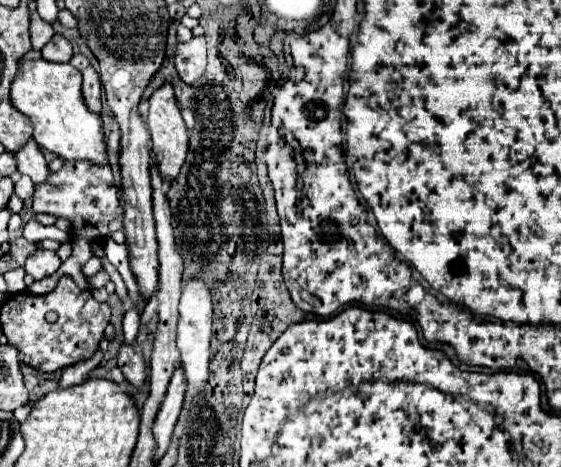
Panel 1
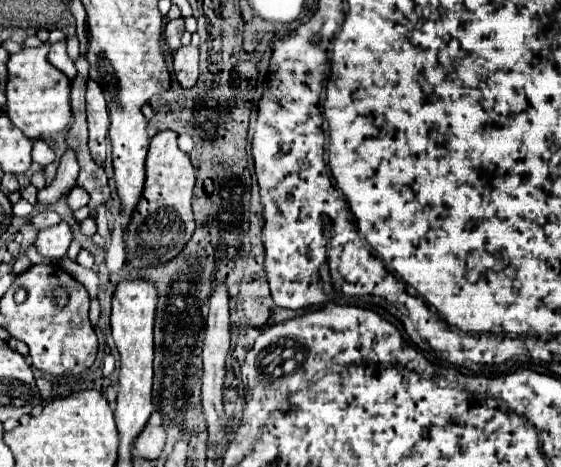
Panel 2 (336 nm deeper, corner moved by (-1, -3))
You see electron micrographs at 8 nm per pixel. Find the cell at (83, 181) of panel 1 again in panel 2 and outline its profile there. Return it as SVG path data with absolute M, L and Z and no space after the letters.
M88 80L88 90L86 90L86 112L88 112L90 156L94 158L96 164L102 164L106 160L106 134L108 134L110 118L104 102L104 94L100 86L92 80Z

